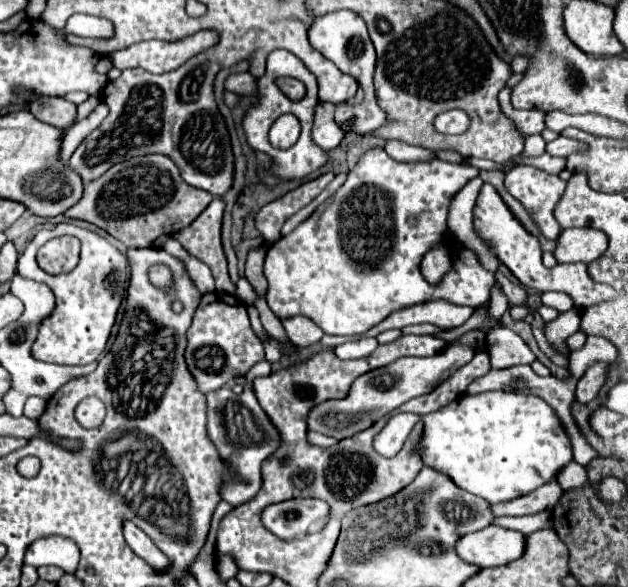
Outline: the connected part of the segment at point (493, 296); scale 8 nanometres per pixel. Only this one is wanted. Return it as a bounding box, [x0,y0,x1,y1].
[489,282,509,318]

